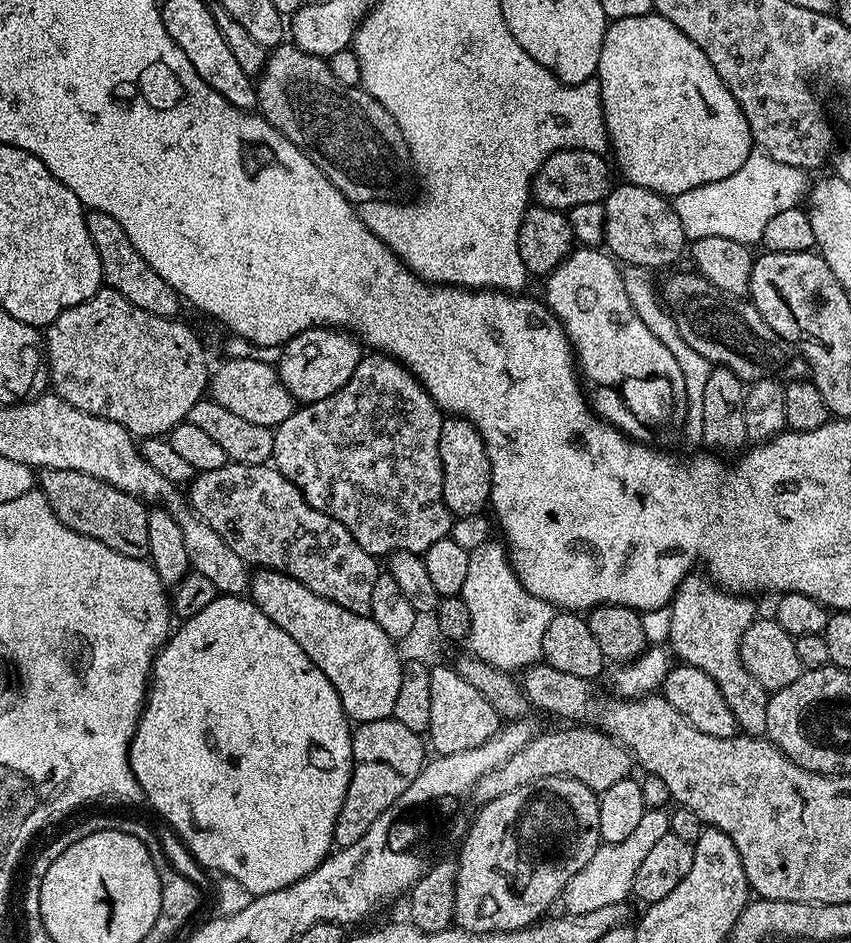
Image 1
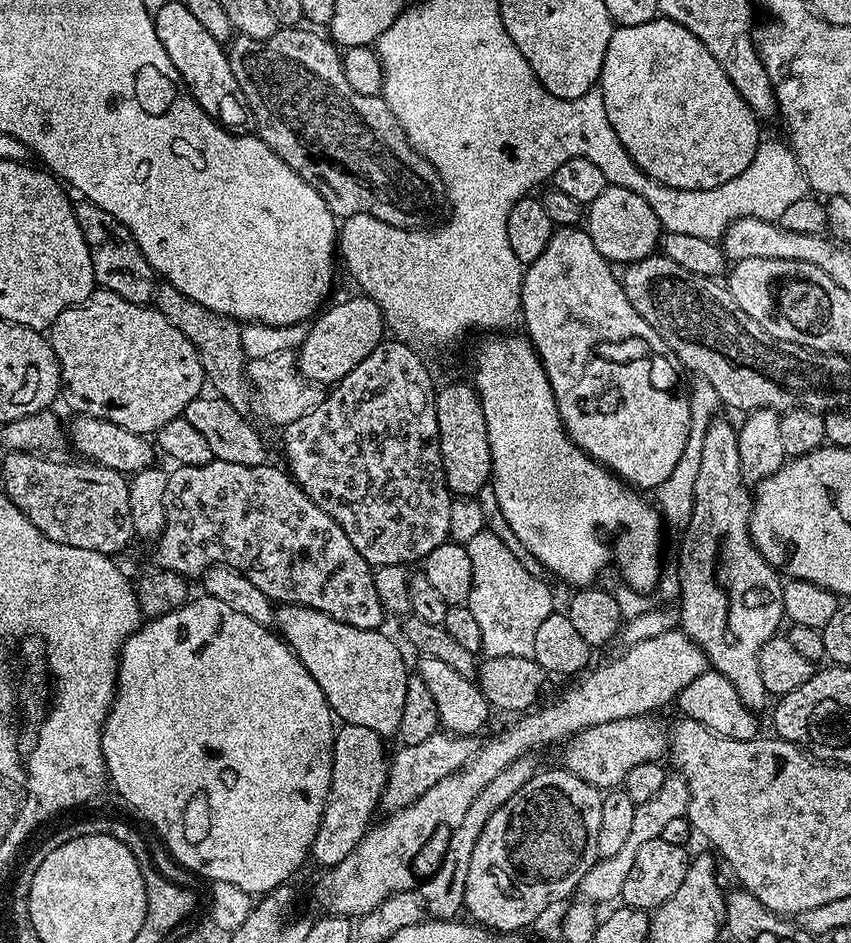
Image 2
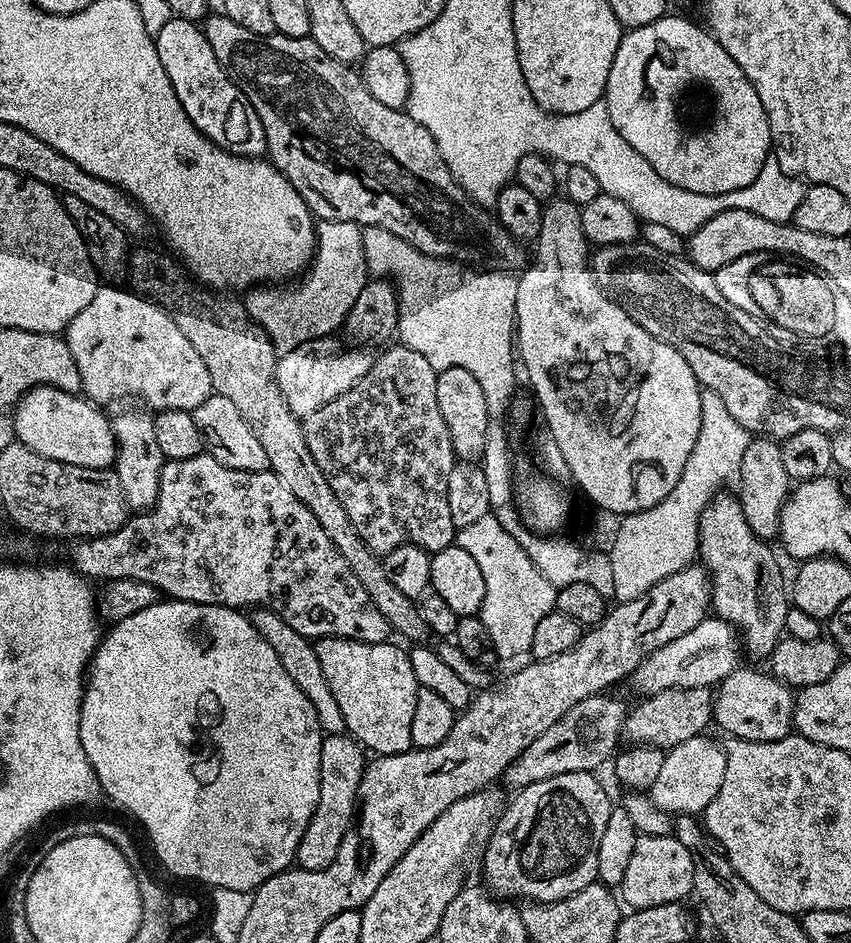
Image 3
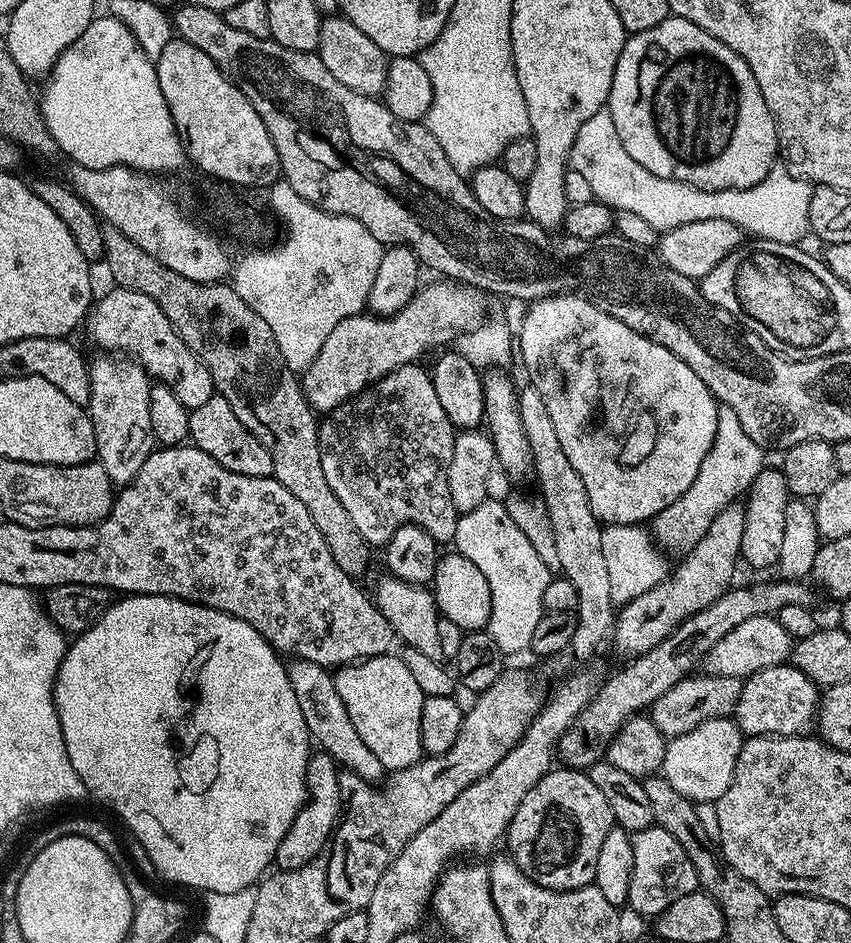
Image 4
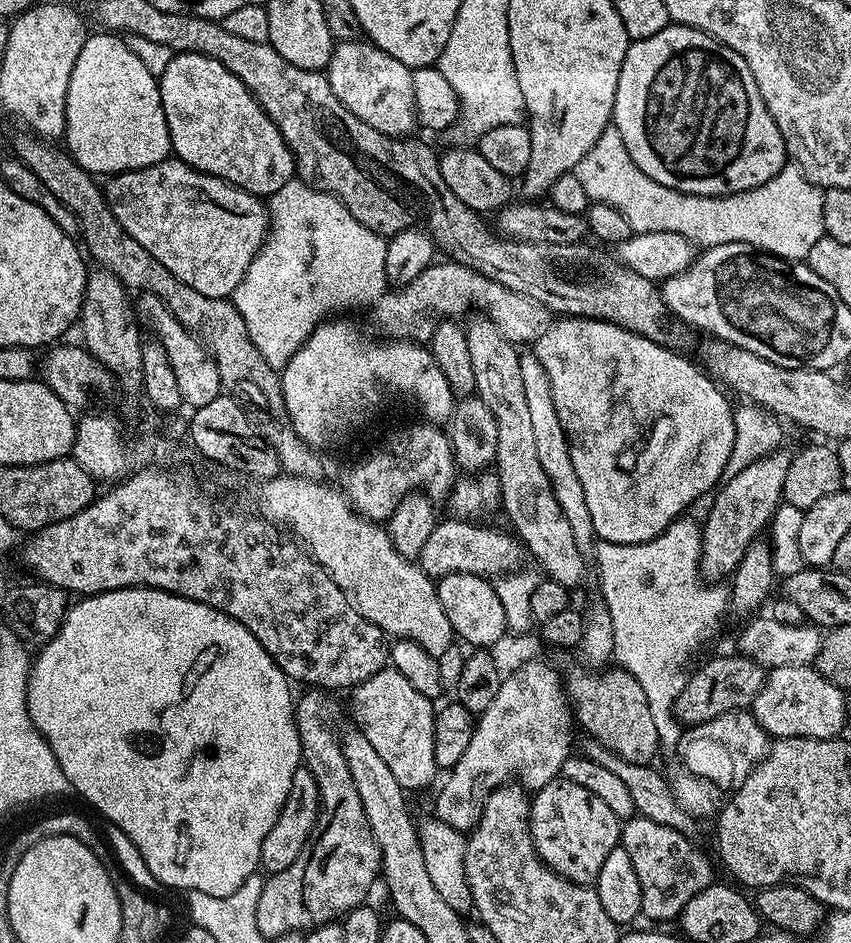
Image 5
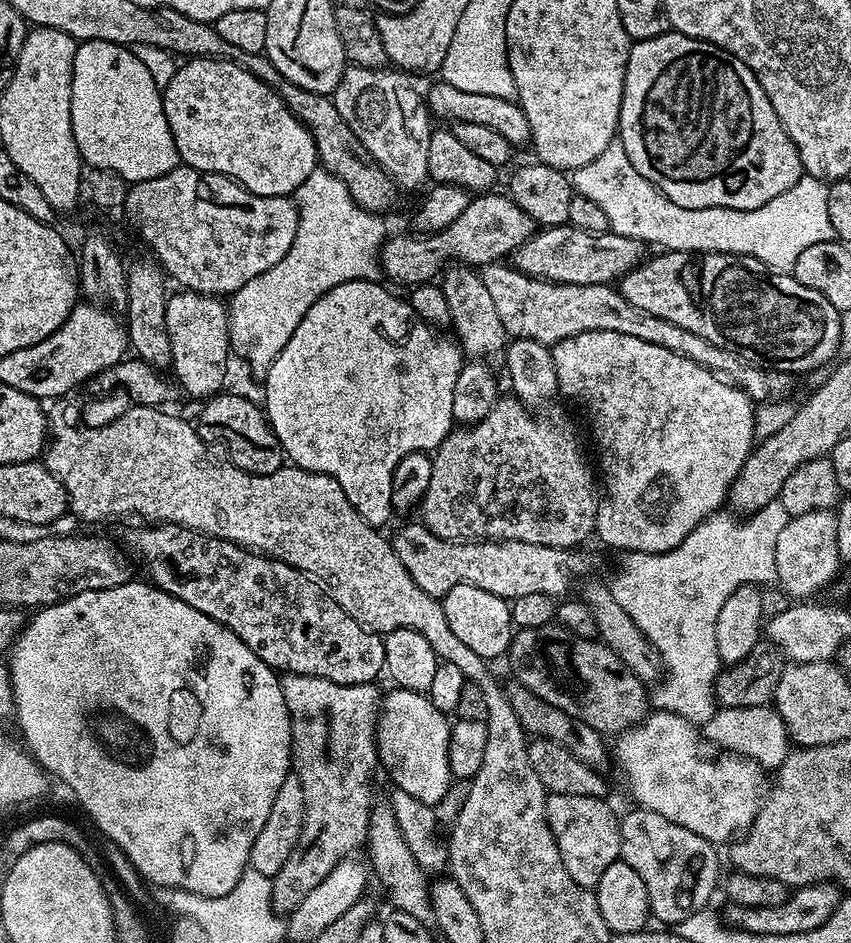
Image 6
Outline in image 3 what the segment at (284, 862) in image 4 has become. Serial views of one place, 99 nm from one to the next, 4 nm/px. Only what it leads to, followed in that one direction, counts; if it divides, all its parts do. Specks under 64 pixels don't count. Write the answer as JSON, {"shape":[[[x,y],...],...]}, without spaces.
{"shape":[[[328,734],[322,742],[320,755],[320,789],[318,790],[318,806],[302,834],[296,847],[295,863],[303,871],[322,870],[334,862],[338,854],[338,846],[342,846],[342,838],[346,838],[356,815],[360,779],[364,773],[366,752],[347,734]]]}

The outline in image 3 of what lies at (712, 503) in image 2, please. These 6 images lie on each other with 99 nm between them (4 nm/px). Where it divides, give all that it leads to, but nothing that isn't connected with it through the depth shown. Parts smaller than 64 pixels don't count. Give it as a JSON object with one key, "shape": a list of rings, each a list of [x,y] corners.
{"shape":[[[721,494],[713,498],[706,506],[700,519],[699,559],[712,582],[711,611],[719,619],[725,620],[736,629],[742,637],[743,647],[752,656],[771,657],[774,646],[785,635],[784,623],[790,607],[790,596],[786,591],[786,576],[780,573],[780,564],[772,553],[773,545],[760,539],[746,526],[746,514],[742,514],[742,506],[735,495]]]}

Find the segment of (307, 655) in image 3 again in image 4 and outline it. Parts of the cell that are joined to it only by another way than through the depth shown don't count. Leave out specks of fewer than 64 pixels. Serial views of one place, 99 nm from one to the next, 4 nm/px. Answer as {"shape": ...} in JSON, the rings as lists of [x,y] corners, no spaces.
{"shape":[[[289,659],[286,664],[290,686],[294,690],[294,698],[298,698],[298,706],[302,709],[302,718],[306,718],[306,730],[314,741],[317,749],[332,755],[341,769],[353,772],[369,782],[383,781],[386,770],[374,753],[362,742],[358,730],[354,730],[354,722],[350,722],[350,714],[339,696],[338,690],[332,681],[333,673],[314,662]]]}

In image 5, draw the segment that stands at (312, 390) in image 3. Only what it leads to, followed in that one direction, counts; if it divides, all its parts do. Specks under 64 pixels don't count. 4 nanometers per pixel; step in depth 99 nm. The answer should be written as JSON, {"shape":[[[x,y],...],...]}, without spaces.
{"shape":[[[433,262],[429,268],[422,270],[422,274],[418,274],[418,278],[414,278],[414,282],[399,285],[376,301],[371,312],[385,337],[427,341],[441,320],[460,318],[467,308],[477,308],[480,311],[477,313],[492,322],[502,338],[517,346],[531,345],[548,327],[550,313],[546,306],[542,306],[542,302],[534,302],[534,298],[526,298],[526,294],[506,290],[502,282],[494,282],[470,270],[470,266],[455,262],[440,263]]]}

